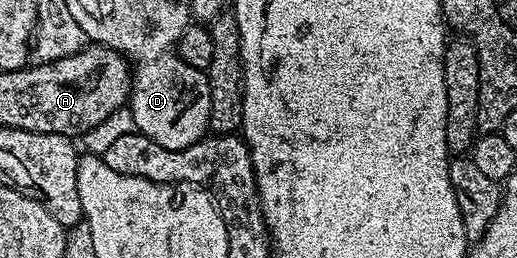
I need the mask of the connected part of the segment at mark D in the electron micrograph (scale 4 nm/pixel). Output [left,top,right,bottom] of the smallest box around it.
[130,51,211,152]

